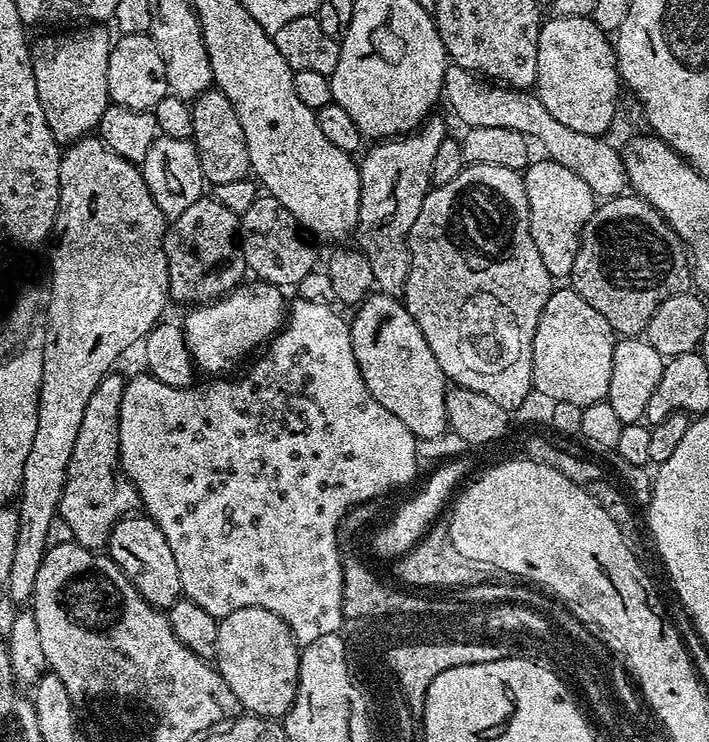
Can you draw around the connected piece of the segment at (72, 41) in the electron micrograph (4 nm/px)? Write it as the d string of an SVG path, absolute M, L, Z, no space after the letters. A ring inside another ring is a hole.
M100 24L79 28L82 29L42 36L30 46L38 100L46 114L47 125L60 144L72 143L95 131L110 103L107 71L112 53L112 37L104 29L107 27Z

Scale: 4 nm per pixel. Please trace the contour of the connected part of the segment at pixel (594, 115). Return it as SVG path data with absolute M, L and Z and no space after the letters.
M587 16L545 19L538 38L538 74L534 92L563 125L579 133L603 137L622 100L622 81L620 71L616 69L613 41Z

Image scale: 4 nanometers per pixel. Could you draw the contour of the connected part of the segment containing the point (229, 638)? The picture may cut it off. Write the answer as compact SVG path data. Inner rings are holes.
M243 608L227 613L219 625L214 667L236 695L237 705L253 716L287 716L298 690L301 649L286 622L265 608Z

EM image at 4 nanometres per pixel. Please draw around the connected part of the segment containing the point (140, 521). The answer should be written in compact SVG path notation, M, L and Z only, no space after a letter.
M129 514L114 526L108 539L107 555L134 582L138 594L154 608L173 608L182 598L178 565L174 562L174 550L166 542L166 534L158 530L156 523L147 514Z

